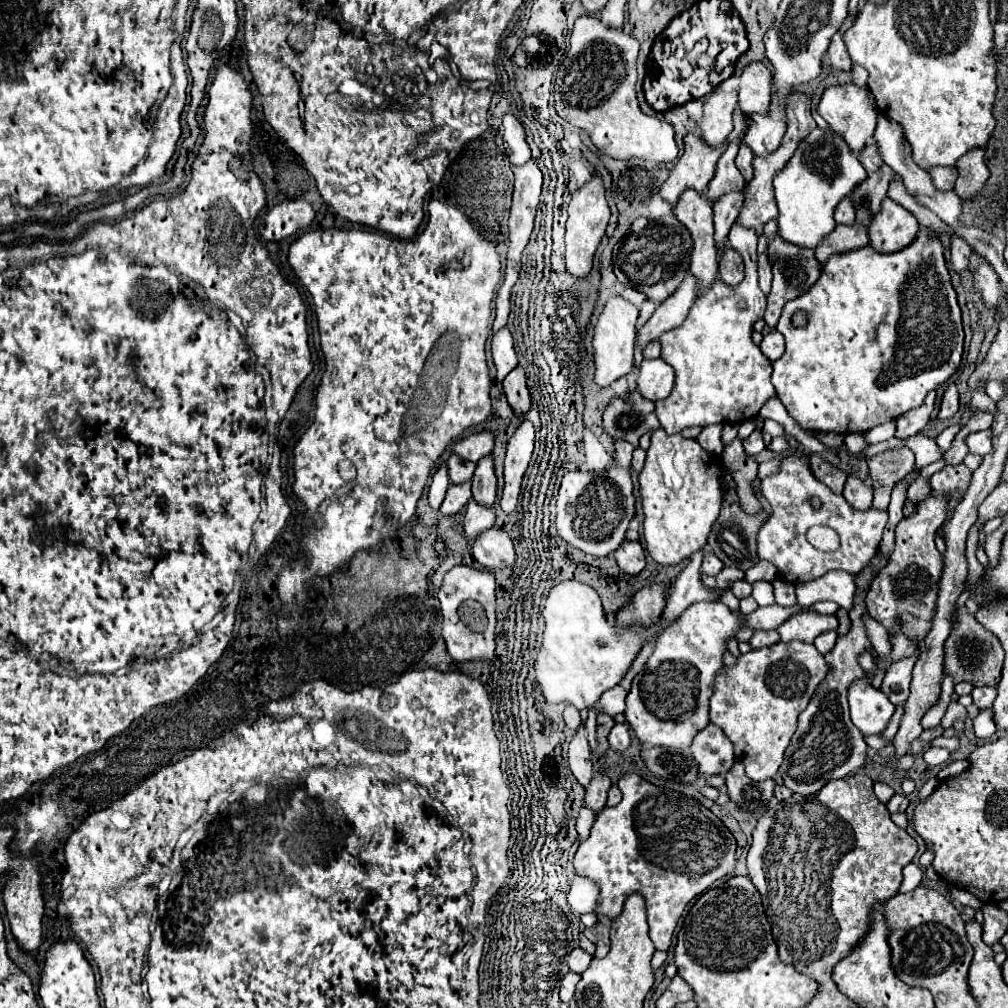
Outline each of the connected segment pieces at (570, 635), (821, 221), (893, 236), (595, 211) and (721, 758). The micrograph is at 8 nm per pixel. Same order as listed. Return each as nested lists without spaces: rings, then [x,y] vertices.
[[[689,565],[677,575],[671,583],[667,609],[657,625],[651,627],[635,627],[635,631],[619,631],[609,625],[601,607],[599,595],[585,583],[579,581],[561,581],[557,583],[545,603],[543,619],[545,619],[545,637],[539,657],[535,661],[537,683],[547,701],[551,703],[573,703],[579,711],[593,707],[601,693],[619,685],[625,677],[627,669],[639,655],[641,647],[659,635],[663,627],[669,627],[683,607],[689,607],[697,601],[719,601],[721,595],[701,583],[701,571],[689,569]]]
[[[811,129],[789,163],[775,173],[773,187],[779,207],[779,235],[799,247],[817,247],[823,235],[835,229],[833,211],[867,177],[855,153],[833,129]]]
[[[889,197],[883,199],[881,211],[873,217],[867,227],[871,247],[881,253],[891,253],[907,247],[907,243],[915,239],[917,231],[917,219]]]
[[[593,175],[589,183],[577,189],[577,193],[571,197],[571,203],[569,203],[569,219],[567,219],[567,233],[565,233],[565,243],[567,243],[565,265],[573,277],[583,279],[589,275],[593,255],[605,235],[607,223],[609,223],[609,205],[605,199],[605,187],[601,177]]]
[[[709,723],[693,739],[691,753],[699,763],[699,771],[705,775],[725,775],[737,761],[733,753],[733,743],[713,723]]]

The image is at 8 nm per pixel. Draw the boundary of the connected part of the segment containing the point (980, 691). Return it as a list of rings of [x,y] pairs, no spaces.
[[[975,687],[971,691],[971,697],[979,709],[987,709],[995,701],[995,687]]]

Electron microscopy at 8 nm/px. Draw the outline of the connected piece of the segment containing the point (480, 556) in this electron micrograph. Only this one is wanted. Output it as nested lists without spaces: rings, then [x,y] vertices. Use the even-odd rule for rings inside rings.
[[[491,529],[479,535],[479,541],[473,543],[473,557],[483,569],[505,569],[515,565],[513,543],[501,529]]]

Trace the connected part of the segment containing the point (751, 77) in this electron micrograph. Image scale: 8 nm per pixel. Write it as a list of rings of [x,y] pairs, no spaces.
[[[761,61],[747,63],[741,73],[739,109],[745,115],[763,113],[769,107],[769,99],[771,99],[771,71]]]

